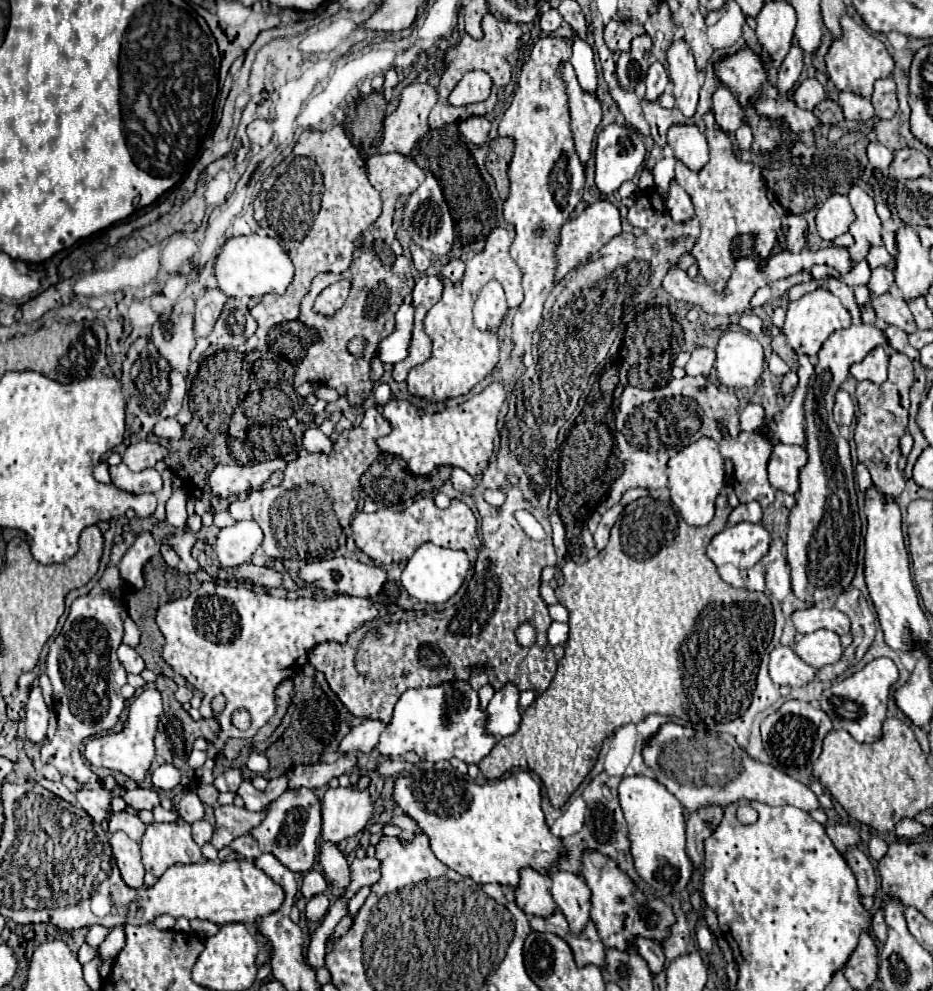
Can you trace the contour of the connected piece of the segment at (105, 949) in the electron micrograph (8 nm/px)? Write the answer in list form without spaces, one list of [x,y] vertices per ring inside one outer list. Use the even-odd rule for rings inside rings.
[[[115,927],[109,931],[109,935],[105,937],[105,941],[97,947],[97,953],[99,953],[99,959],[105,961],[105,959],[113,959],[119,955],[119,951],[123,949],[125,945],[125,933],[121,927]]]

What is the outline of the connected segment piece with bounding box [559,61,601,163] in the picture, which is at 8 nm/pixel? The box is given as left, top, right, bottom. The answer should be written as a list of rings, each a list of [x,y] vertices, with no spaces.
[[[569,61],[559,65],[559,77],[565,83],[569,113],[571,113],[571,133],[575,139],[575,149],[579,159],[585,163],[591,153],[591,141],[595,137],[595,129],[601,121],[601,103],[595,93],[587,93],[575,75],[575,69]]]

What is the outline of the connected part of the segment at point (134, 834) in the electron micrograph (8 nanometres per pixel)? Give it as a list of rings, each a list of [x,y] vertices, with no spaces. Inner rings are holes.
[[[121,811],[121,813],[115,813],[109,821],[109,835],[115,833],[115,831],[125,831],[131,839],[135,841],[141,841],[143,837],[143,821],[137,817],[137,815],[131,815],[127,811]]]

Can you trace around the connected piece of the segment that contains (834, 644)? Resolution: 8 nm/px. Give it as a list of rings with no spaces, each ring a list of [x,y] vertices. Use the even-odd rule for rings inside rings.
[[[819,629],[813,633],[803,635],[795,643],[795,653],[811,667],[821,669],[823,665],[835,663],[841,659],[843,647],[839,641],[839,635],[827,629]]]

